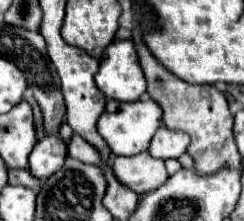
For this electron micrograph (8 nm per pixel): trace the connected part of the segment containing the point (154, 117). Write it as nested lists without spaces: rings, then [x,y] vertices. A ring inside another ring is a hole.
[[[152,98],[120,104],[120,110],[112,114],[104,112],[98,120],[98,132],[108,142],[112,154],[116,156],[130,156],[130,154],[140,154],[148,150],[150,140],[160,126],[162,126],[162,108]]]

